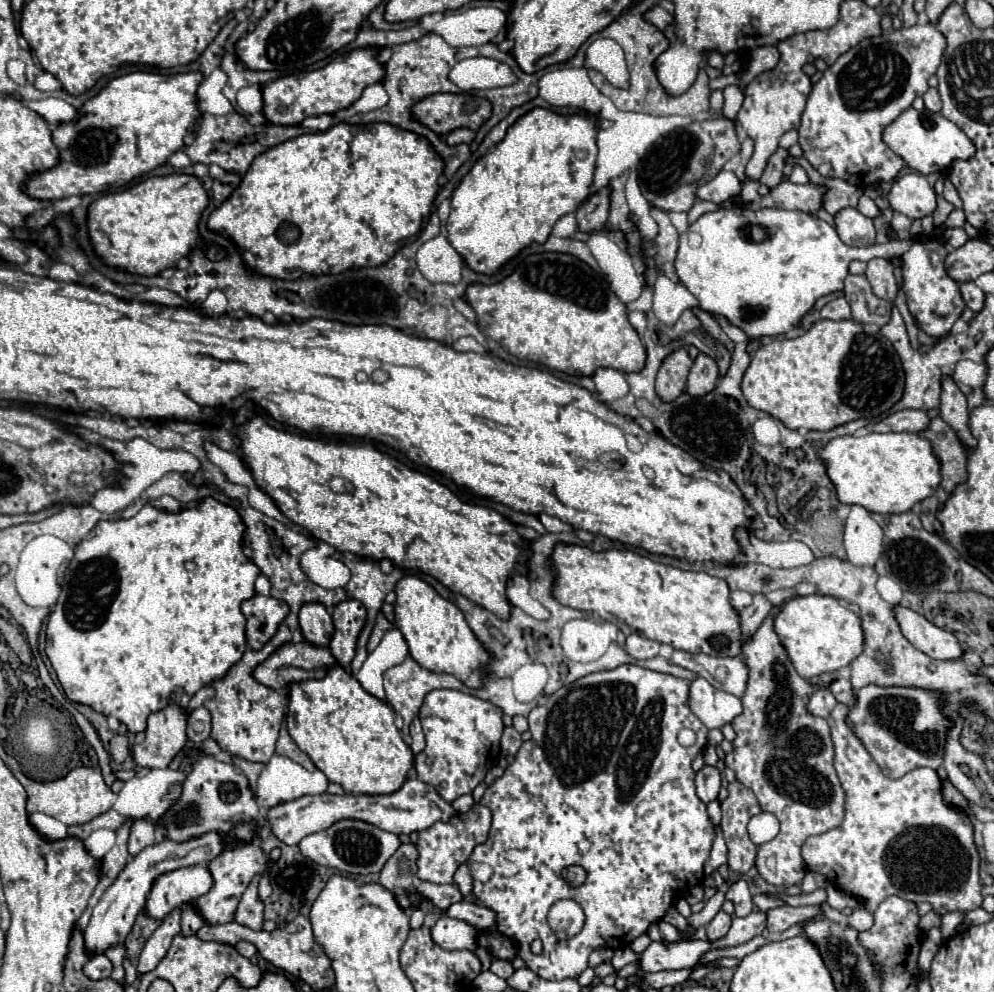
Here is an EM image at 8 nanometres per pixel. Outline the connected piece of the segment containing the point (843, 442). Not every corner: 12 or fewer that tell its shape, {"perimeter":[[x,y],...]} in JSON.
{"perimeter":[[916,434],[840,436],[816,454],[842,504],[908,512],[940,484]]}

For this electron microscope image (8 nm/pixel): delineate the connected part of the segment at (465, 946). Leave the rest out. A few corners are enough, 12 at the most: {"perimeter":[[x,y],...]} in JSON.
{"perimeter":[[448,916],[430,936],[444,950],[474,950],[476,928]]}

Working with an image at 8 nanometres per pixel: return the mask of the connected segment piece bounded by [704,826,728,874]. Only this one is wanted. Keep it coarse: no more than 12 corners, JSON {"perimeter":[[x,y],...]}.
{"perimeter":[[716,826],[714,846],[704,872],[712,874],[726,864],[728,848],[720,826]]}

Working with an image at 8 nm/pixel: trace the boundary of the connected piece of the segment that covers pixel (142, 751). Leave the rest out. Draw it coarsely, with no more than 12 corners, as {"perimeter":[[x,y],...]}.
{"perimeter":[[168,704],[148,716],[132,748],[144,768],[168,768],[186,746],[188,710]]}

